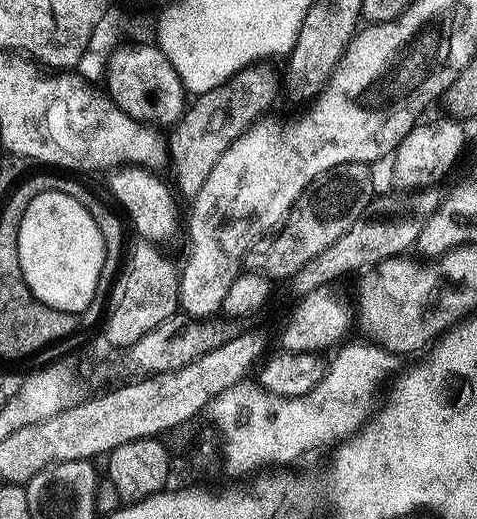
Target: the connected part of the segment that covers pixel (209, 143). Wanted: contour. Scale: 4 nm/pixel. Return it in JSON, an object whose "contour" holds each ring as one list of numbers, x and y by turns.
{"contour":[[270,63,247,65,220,87,197,94,177,120,178,127,168,137,168,153,172,163,174,161,177,166,176,173,181,177,187,194,197,193,204,179,208,179,208,171,216,167,216,159,220,159,226,148,237,137,244,135,244,131,259,120,267,112,265,109,277,99,278,73,268,64]]}

